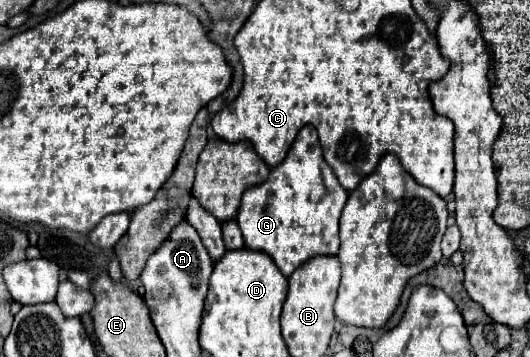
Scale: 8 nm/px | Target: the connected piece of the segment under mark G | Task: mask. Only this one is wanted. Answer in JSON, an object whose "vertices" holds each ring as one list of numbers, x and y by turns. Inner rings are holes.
{"vertices":[[304,126,298,132,286,160,270,170,268,180,260,186,248,188,248,192,242,198,242,206,240,206,236,222,242,230,244,246,248,250,258,250,258,252,264,250,264,254,268,254,276,262,280,272,284,276,290,276,298,266,302,266,304,262,308,262,310,258,314,258,318,254,322,254,322,256,338,254,338,250,340,250,338,220,340,220,346,200,348,200,348,192,340,186,332,168,324,162,316,130,312,126]]}

